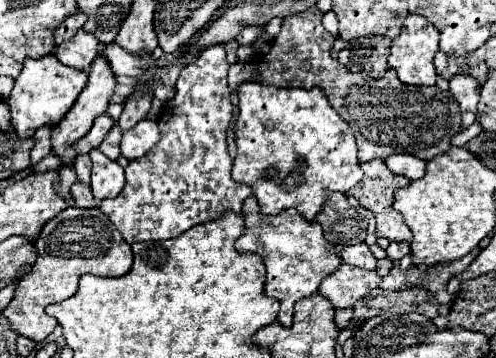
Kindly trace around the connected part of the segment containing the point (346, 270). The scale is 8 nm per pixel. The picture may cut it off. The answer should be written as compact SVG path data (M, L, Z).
M341 263L331 275L323 279L319 285L321 295L325 295L335 309L353 307L359 299L363 299L371 289L381 285L381 277L377 271L367 271L349 263Z

